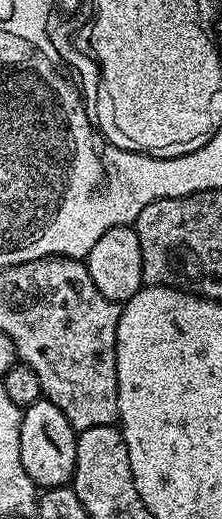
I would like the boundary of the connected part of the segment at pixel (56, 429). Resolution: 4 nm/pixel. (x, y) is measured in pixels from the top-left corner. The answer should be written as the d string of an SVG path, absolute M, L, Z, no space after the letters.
M41 399L31 406L23 409L22 418L19 417L20 425L20 453L22 454L22 466L26 474L41 489L62 488L71 481L76 469L76 438L77 429L72 423L54 406L54 402Z

